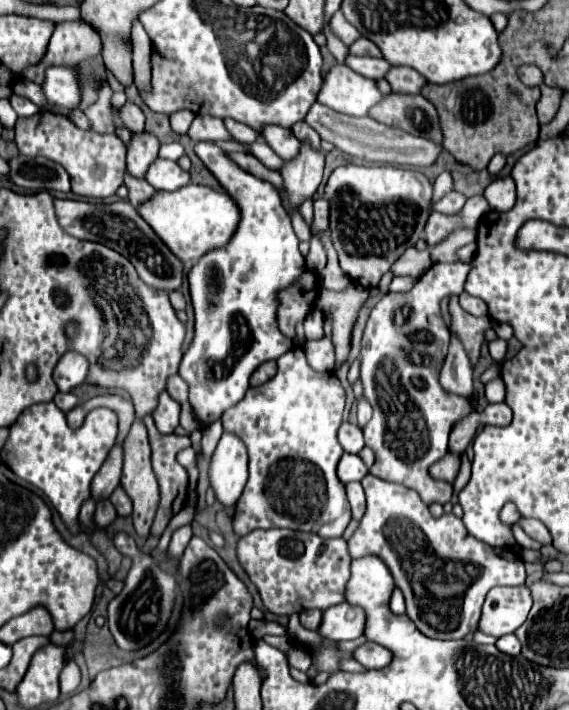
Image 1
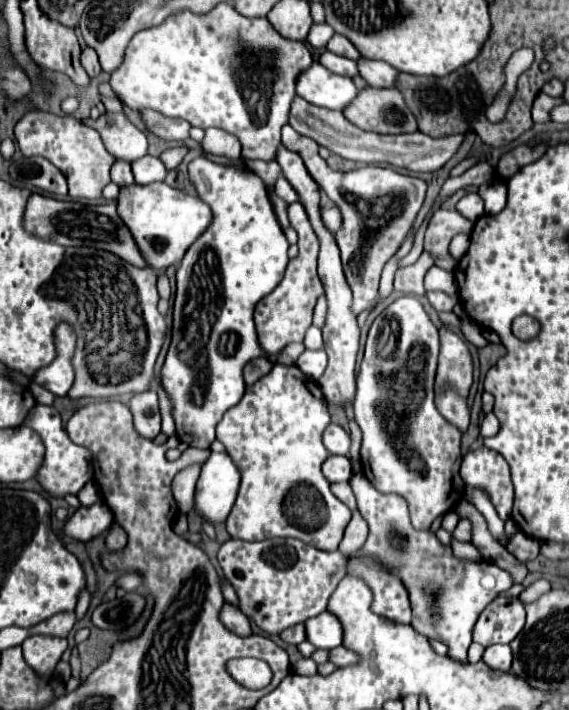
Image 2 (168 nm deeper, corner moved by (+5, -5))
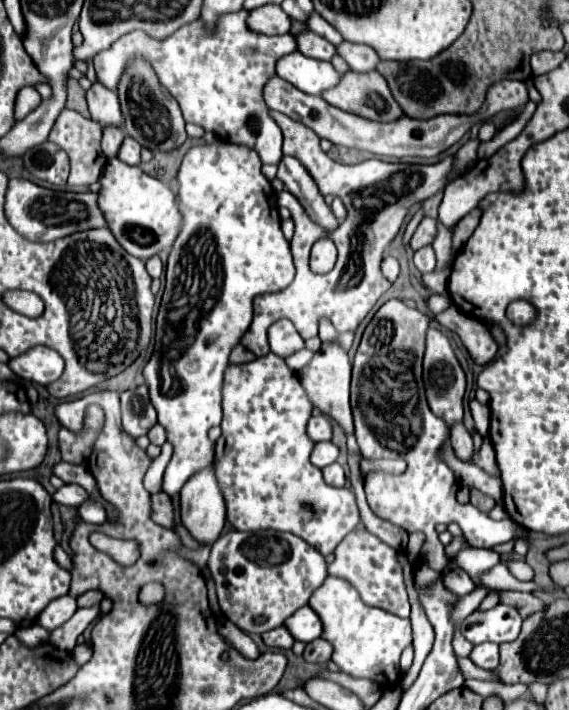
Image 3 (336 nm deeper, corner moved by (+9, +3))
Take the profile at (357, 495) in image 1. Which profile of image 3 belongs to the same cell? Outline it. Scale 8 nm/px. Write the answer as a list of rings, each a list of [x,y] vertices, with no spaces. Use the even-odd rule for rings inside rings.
[[[337,462],[331,464],[331,466],[327,466],[327,468],[323,468],[323,478],[325,478],[327,484],[331,484],[331,486],[337,486],[337,488],[345,486],[345,474],[343,474],[343,468],[341,468]]]

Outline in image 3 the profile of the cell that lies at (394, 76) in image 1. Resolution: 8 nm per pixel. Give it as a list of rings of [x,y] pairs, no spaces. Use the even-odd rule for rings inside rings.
[[[343,42],[343,44],[337,46],[337,52],[339,52],[339,56],[345,58],[345,62],[355,72],[371,72],[381,62],[379,54],[371,46],[365,46],[365,44]]]

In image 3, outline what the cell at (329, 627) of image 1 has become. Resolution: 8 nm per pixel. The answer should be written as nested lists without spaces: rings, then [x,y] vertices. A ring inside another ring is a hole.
[[[305,606],[305,608],[299,608],[299,612],[295,612],[293,616],[287,618],[287,624],[289,632],[301,640],[301,642],[313,642],[317,638],[321,638],[323,634],[323,624],[321,624],[321,618],[313,612],[313,608]]]

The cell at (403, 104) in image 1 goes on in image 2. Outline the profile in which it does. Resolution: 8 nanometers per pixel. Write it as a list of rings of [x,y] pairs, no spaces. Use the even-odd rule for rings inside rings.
[[[365,86],[343,114],[351,124],[379,134],[403,134],[417,130],[417,120],[397,88]]]

